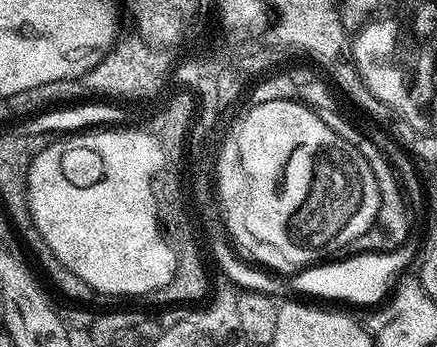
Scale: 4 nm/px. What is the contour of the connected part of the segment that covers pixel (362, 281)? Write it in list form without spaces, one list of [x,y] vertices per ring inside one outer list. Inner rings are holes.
[[[410,230],[409,236],[398,249],[388,252],[360,252],[355,256],[337,261],[335,263],[315,263],[311,266],[302,268],[293,276],[294,289],[305,295],[319,297],[321,299],[331,299],[333,301],[345,301],[355,305],[380,304],[390,292],[393,280],[403,266],[409,264],[412,259],[411,250],[418,252],[421,247],[421,235],[417,230]]]

